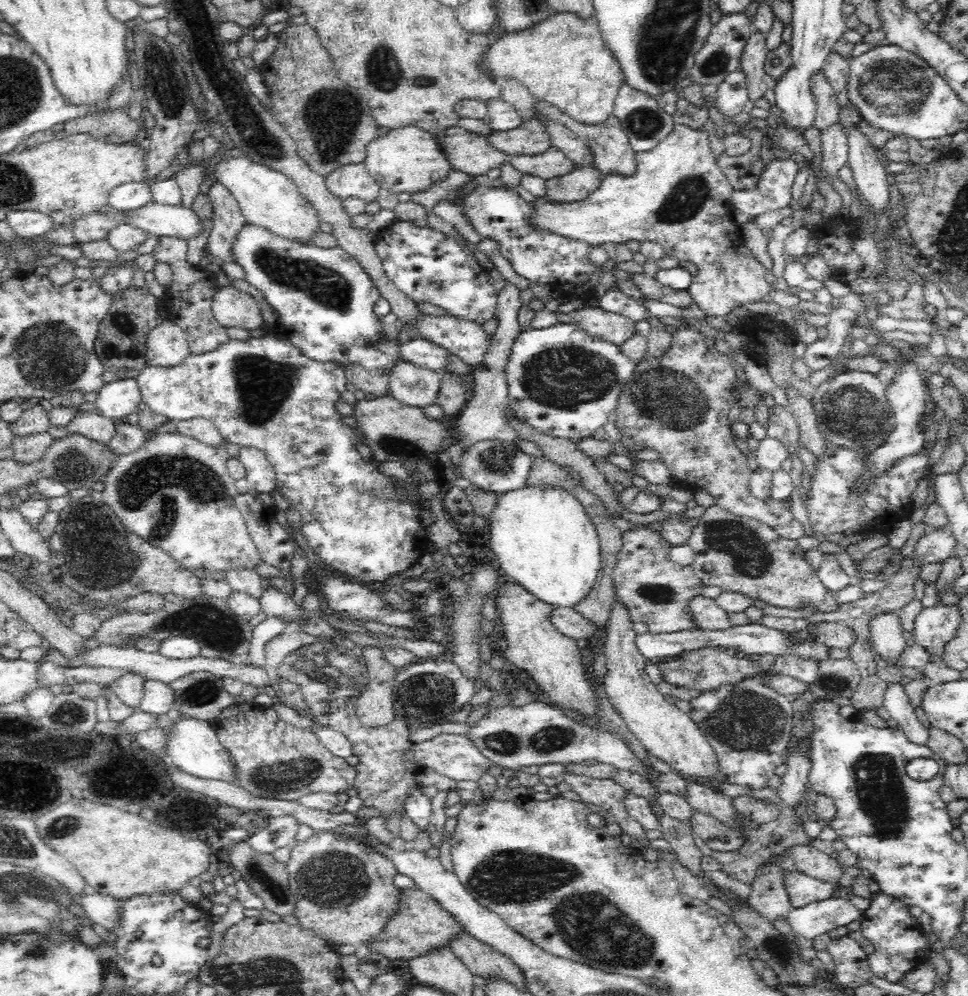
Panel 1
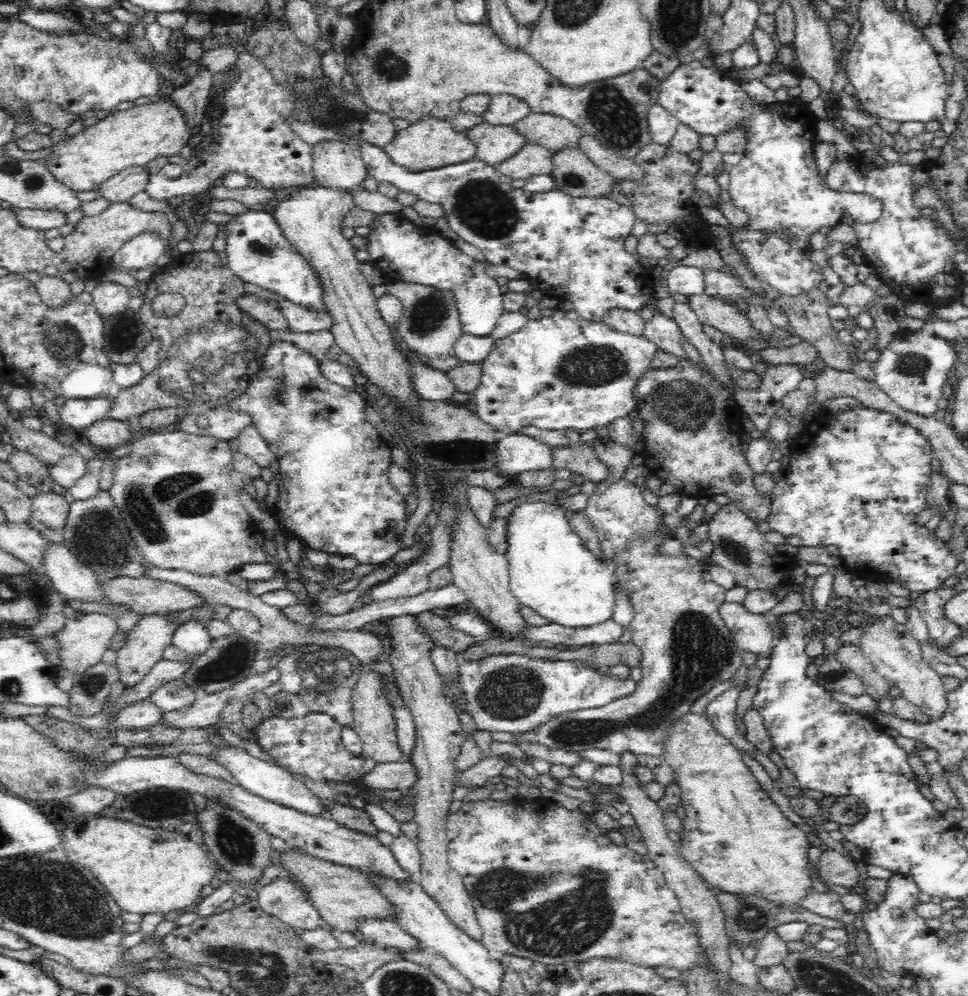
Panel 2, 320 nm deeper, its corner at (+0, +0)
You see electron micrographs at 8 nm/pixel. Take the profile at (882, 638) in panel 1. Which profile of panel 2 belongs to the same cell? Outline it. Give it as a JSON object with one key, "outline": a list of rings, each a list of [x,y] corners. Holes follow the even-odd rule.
{"outline":[[[874,617],[870,625],[863,628],[858,645],[874,668],[887,681],[894,682],[900,689],[903,698],[918,706],[930,721],[937,720],[944,714],[948,703],[947,693],[942,686],[942,676],[922,659],[918,640],[912,637],[905,625],[896,626],[889,617]]]}

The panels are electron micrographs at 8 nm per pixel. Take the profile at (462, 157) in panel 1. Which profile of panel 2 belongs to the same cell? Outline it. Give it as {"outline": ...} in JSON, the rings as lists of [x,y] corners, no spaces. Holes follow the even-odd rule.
{"outline":[[[481,122],[465,134],[472,140],[473,156],[490,167],[498,167],[527,143],[523,136],[513,130],[513,125],[502,127]]]}

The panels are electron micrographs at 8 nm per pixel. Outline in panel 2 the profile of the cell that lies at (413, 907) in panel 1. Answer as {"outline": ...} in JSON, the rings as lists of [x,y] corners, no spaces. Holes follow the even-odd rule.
{"outline":[[[289,848],[286,852],[273,852],[272,864],[283,864],[285,875],[288,872],[295,876],[303,876],[304,883],[314,906],[320,916],[335,930],[360,933],[360,922],[366,920],[388,919],[388,922],[396,922],[396,916],[400,914],[398,905],[392,903],[374,883],[372,877],[351,866],[324,861],[320,858],[305,854],[303,851]]]}

